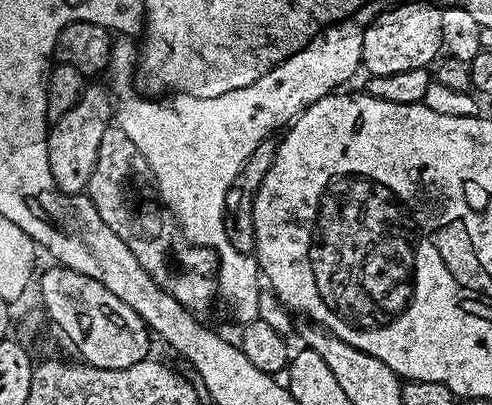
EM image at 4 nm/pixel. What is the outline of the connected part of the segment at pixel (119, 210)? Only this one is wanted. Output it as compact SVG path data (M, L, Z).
M116 125L107 127L100 140L100 151L96 153L96 169L92 169L92 177L86 186L92 205L96 205L96 213L104 225L132 249L132 257L140 261L144 273L156 281L160 290L174 297L188 312L206 311L210 302L216 299L218 256L213 248L189 243L169 211L157 202L142 199L142 190L151 183L148 161L140 149L132 145L128 133Z

